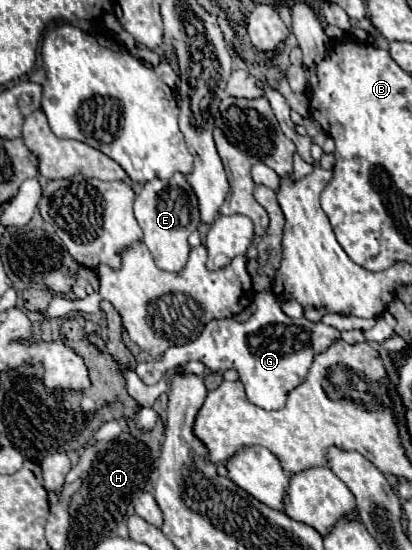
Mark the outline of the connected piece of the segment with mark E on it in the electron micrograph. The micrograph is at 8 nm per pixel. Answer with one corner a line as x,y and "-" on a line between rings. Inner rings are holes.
175,173
171,179
147,181
135,197
135,219
143,229
143,243
151,251
155,263
163,271
181,271
189,257
189,235
199,227
199,203
185,175

